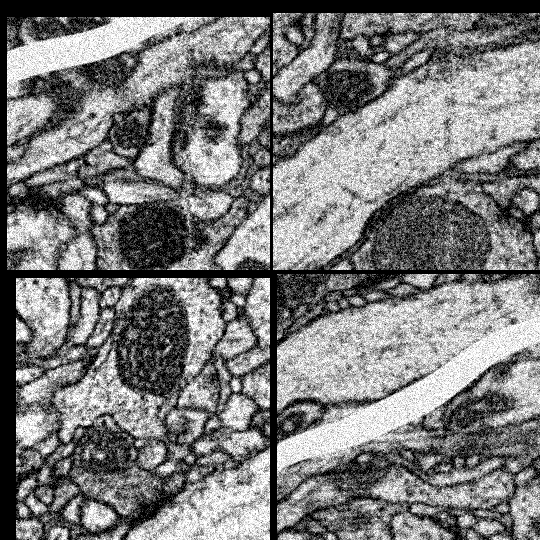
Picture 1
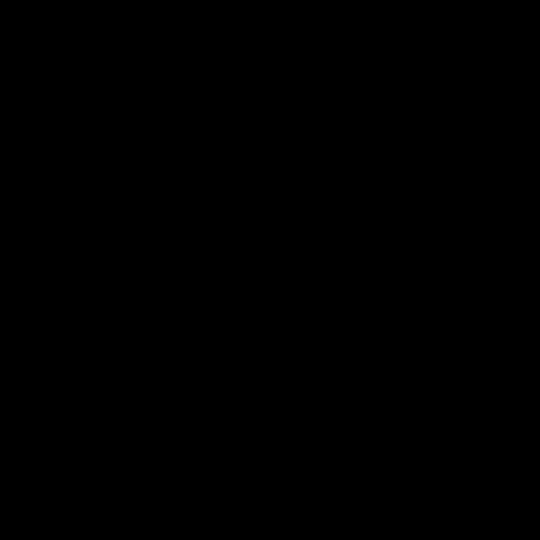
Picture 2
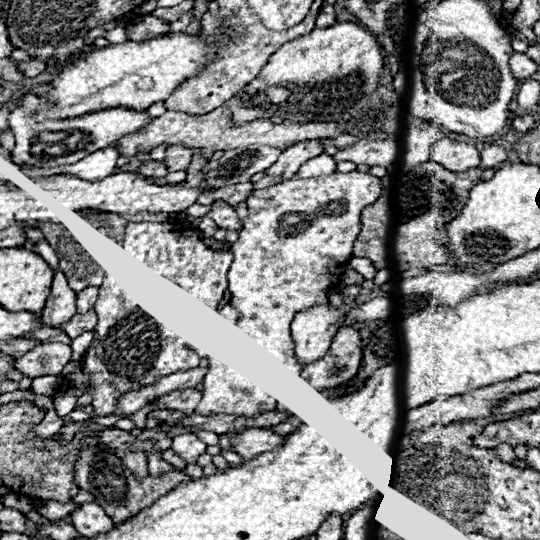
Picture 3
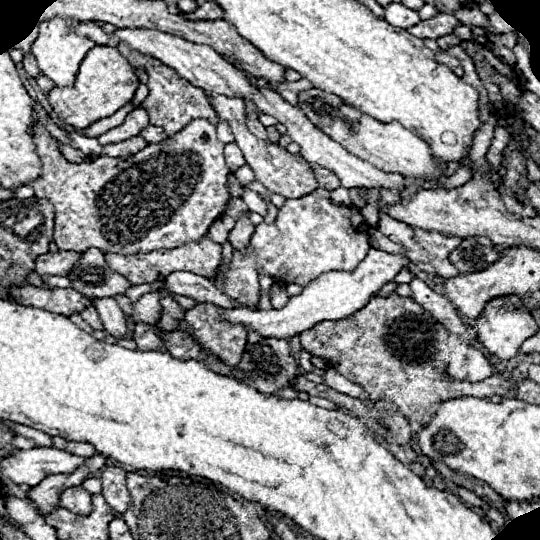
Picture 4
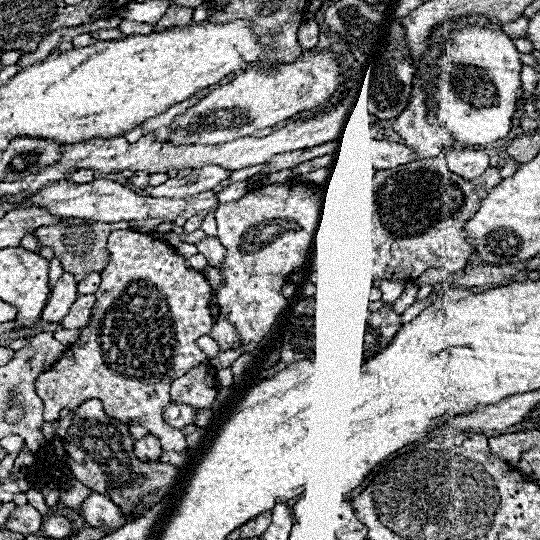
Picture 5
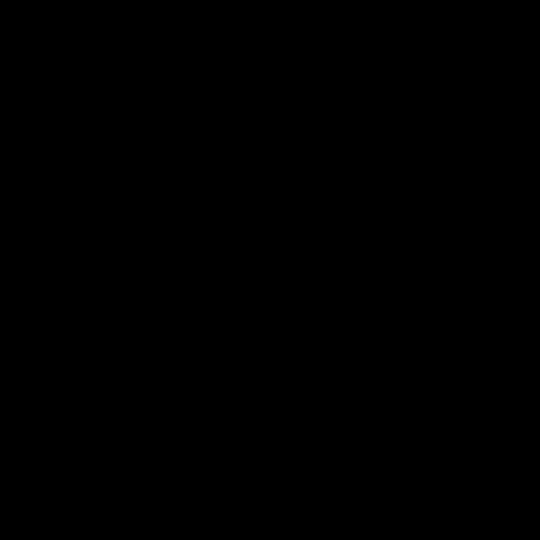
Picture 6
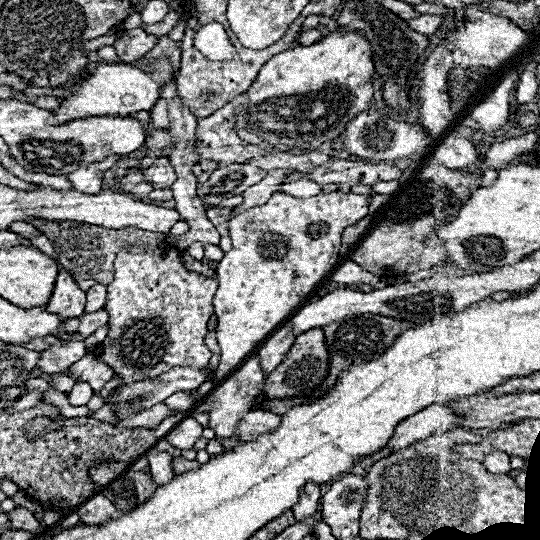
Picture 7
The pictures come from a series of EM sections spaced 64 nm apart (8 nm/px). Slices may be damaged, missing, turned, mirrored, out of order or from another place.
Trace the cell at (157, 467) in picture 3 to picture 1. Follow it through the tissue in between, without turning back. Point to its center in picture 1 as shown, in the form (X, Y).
(169, 320)

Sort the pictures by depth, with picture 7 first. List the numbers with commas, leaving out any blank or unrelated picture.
7, 3, 5, 1, 4

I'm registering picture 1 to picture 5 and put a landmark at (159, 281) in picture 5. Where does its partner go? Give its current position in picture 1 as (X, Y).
(178, 298)

